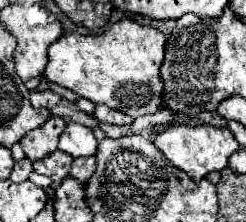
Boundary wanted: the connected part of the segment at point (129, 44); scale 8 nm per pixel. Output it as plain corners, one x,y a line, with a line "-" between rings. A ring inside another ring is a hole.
123,18
97,34
65,34
49,46
45,78
53,84
73,90
93,104
107,104
131,118
153,114
161,106
159,68
167,38
153,26

